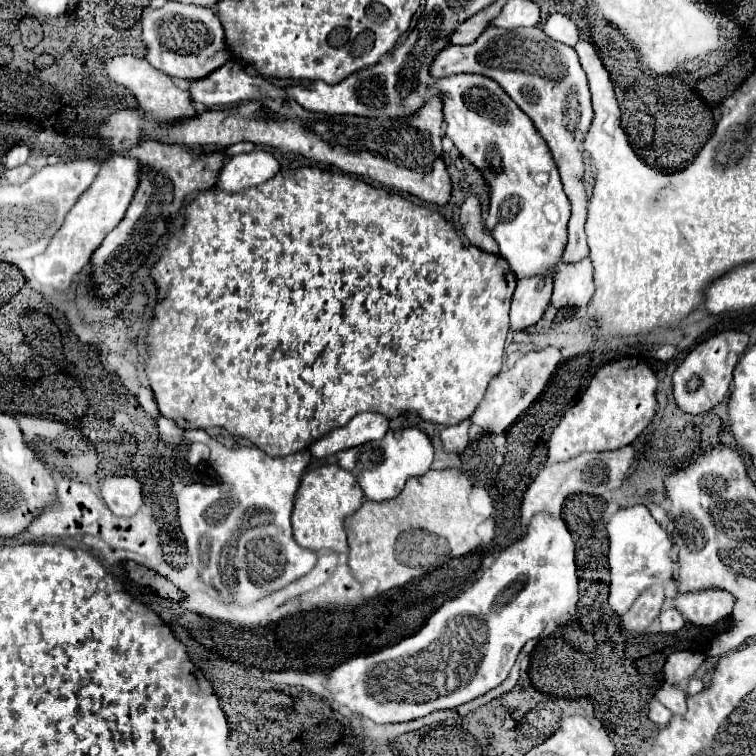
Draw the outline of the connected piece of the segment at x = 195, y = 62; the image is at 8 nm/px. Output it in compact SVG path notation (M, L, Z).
M166 2L158 10L144 10L142 40L146 44L146 60L156 70L182 80L202 80L230 58L224 42L224 28L214 10L194 4Z

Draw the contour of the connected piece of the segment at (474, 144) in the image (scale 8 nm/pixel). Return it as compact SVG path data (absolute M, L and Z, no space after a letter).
M456 74L436 80L434 88L436 90L430 92L444 104L446 136L454 142L462 156L482 170L492 188L488 218L498 218L498 224L492 228L492 236L500 246L500 254L508 260L510 270L516 278L528 278L532 274L546 274L550 266L560 266L562 250L568 238L566 228L570 220L570 200L562 190L558 166L546 146L546 140L538 134L538 130L534 130L530 118L518 110L514 100L492 78L480 74Z

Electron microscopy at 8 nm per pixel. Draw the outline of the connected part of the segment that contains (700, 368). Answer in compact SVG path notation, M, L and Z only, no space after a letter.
M720 332L688 352L684 362L672 376L672 392L676 406L688 414L704 414L724 400L732 384L732 370L748 346L748 334L744 332Z

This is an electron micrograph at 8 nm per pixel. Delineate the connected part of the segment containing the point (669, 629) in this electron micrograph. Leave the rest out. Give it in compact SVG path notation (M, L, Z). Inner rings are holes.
M664 608L660 612L660 632L672 634L684 626L684 616L676 608Z

